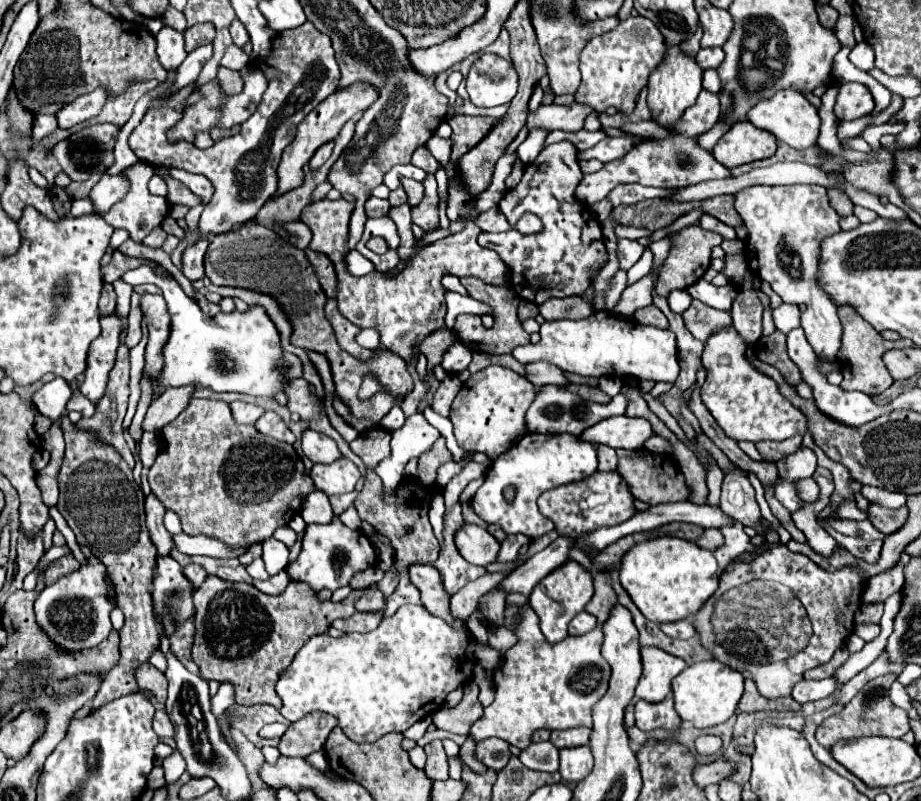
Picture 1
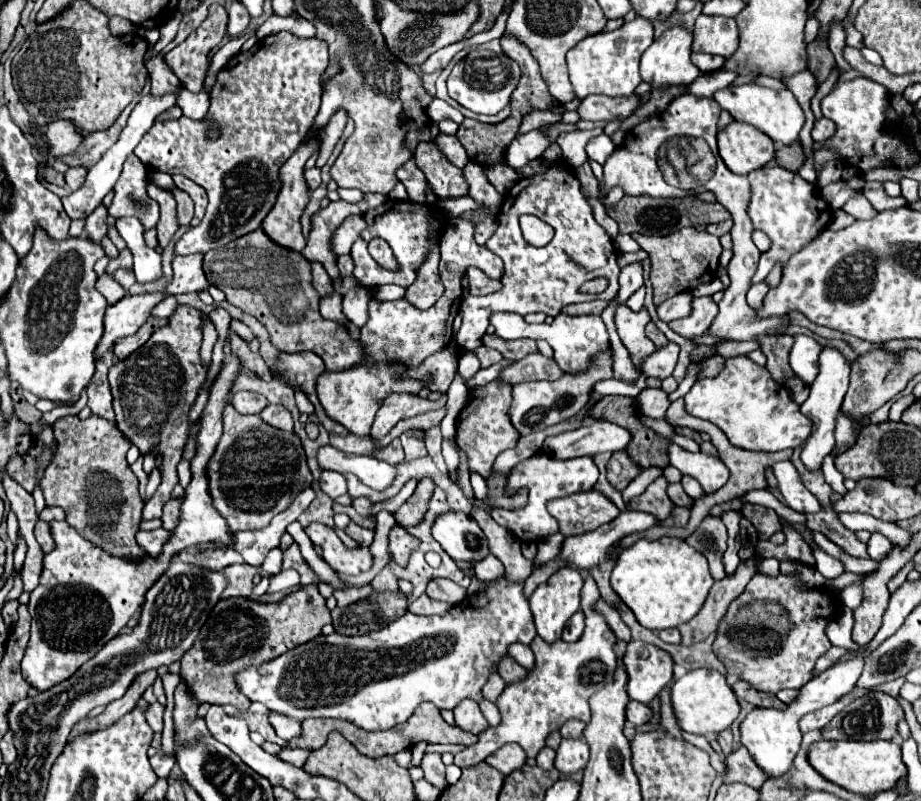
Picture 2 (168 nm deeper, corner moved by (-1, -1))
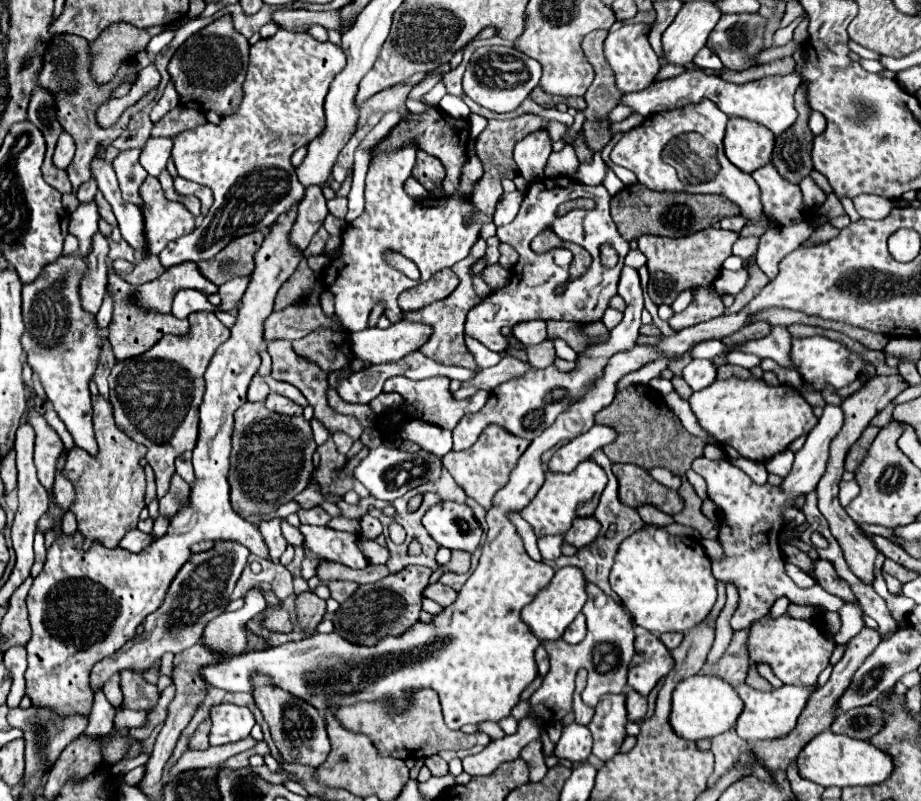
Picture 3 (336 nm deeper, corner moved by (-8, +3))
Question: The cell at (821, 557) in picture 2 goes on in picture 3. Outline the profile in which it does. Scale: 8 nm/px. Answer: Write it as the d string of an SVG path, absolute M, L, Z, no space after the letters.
M844 604L840 608L840 620L842 620L842 628L840 632L834 636L836 644L846 644L848 640L852 640L862 628L864 628L864 620L860 618L860 606L858 604Z

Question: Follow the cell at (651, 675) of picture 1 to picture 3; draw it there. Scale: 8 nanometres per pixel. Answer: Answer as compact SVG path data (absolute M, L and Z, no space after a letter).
M642 632L634 646L636 654L628 666L628 684L642 696L648 696L658 680L672 670L674 660L660 638L650 632Z

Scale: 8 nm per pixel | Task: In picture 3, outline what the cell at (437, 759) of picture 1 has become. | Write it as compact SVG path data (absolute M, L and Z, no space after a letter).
M430 756L424 760L424 764L428 766L432 776L446 776L448 774L448 764L440 756Z

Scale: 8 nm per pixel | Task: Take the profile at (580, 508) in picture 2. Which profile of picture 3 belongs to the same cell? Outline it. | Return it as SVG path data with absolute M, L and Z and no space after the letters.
M576 518L572 528L564 534L564 542L576 548L584 548L598 536L598 530L600 524L596 518Z

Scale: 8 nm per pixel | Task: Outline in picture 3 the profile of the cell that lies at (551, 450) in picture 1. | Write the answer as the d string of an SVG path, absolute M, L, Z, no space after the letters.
M584 460L578 464L576 470L568 474L552 474L546 472L546 482L534 496L534 500L520 512L520 516L532 524L536 536L546 536L546 534L566 534L568 528L572 526L574 518L580 516L592 516L598 498L606 486L606 472L592 460Z

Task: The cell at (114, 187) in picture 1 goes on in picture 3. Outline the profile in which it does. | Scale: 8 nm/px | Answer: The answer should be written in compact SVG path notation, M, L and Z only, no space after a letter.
M98 232L88 254L88 272L84 272L84 284L80 284L80 304L86 312L98 314L108 282L108 240Z

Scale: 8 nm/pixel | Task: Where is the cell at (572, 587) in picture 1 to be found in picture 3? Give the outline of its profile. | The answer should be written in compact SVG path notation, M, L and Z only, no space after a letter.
M566 566L566 568L562 568L562 570L558 570L554 574L550 584L546 588L542 588L528 606L522 608L520 616L522 616L524 624L530 628L530 632L536 634L536 638L540 642L558 640L558 638L562 638L562 634L568 628L568 624L580 614L584 602L586 602L586 580L584 580L584 574L576 566Z

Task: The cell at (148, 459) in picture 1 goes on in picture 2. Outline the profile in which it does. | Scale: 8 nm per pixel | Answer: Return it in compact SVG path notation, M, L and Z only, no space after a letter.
M156 467L153 469L149 477L149 482L146 486L146 494L145 494L144 502L147 502L147 500L149 500L149 498L153 496L160 482L161 482L161 473L159 469Z

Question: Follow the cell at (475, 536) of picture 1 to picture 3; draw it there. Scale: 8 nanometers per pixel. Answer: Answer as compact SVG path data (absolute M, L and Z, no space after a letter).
M440 502L432 506L424 518L428 534L444 548L474 552L482 538L482 528L476 522L468 504Z

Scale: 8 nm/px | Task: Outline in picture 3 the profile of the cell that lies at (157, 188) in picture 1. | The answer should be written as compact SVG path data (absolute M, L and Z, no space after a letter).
M148 176L140 186L148 254L160 254L168 242L194 230L194 216L180 204L166 200L158 178Z

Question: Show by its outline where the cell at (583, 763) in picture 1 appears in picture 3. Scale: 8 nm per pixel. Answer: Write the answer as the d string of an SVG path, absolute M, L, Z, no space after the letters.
M572 722L564 726L562 736L554 748L554 754L558 758L570 760L572 764L580 764L580 762L586 762L590 750L592 750L592 734L588 726Z

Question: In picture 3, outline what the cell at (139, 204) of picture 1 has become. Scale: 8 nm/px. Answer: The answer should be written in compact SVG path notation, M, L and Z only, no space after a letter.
M124 150L112 162L116 176L118 176L120 190L122 190L122 198L136 206L140 204L138 188L144 182L144 178L148 176L146 170L140 166L138 156L140 156L140 150Z

